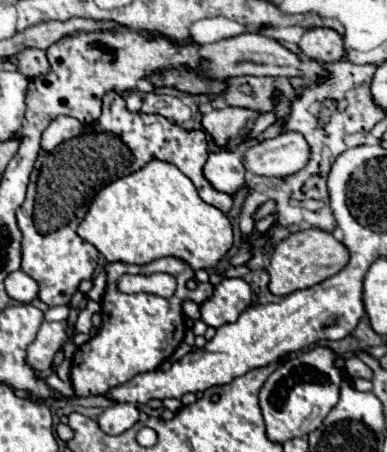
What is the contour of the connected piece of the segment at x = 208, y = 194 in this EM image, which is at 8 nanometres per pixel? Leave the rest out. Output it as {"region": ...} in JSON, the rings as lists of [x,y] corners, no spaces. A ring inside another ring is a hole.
{"region":[[[108,92],[104,96],[102,118],[92,124],[80,124],[70,116],[58,116],[52,120],[42,136],[42,150],[38,152],[30,176],[26,200],[16,212],[18,226],[24,234],[22,270],[40,284],[38,298],[48,306],[68,304],[72,294],[78,290],[78,284],[92,278],[100,252],[92,244],[84,242],[76,234],[76,228],[84,220],[88,206],[100,188],[140,170],[150,160],[174,164],[192,180],[204,202],[228,214],[232,198],[214,190],[206,182],[202,174],[206,158],[208,134],[204,130],[184,130],[160,114],[130,112],[124,98],[116,92]],[[34,216],[40,218],[40,226],[48,226],[48,232],[38,232]]]}

